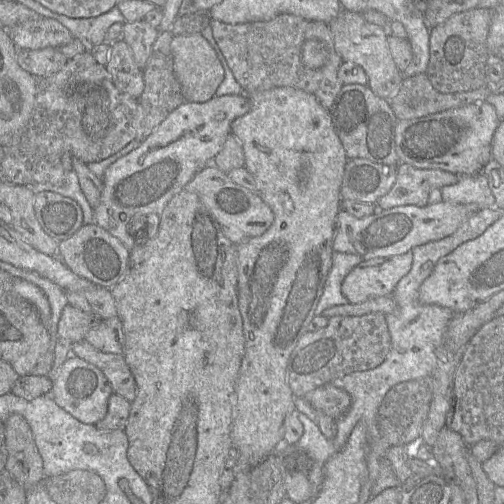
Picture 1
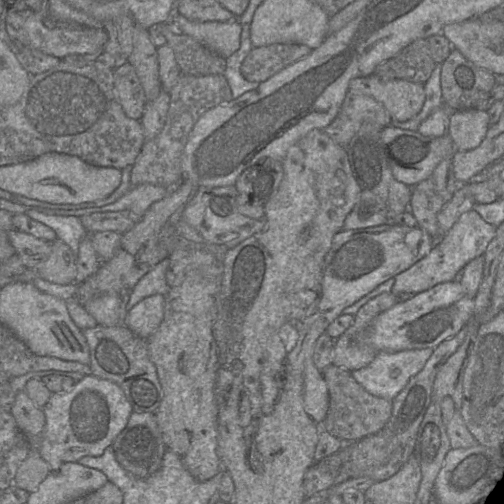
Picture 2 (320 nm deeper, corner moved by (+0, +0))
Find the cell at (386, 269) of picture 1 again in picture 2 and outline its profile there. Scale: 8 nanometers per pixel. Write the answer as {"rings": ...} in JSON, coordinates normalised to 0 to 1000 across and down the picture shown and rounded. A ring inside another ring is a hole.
{"rings":[[[940,415],[919,423],[843,510],[784,548],[778,581],[827,583],[867,563],[909,554],[911,540],[929,520],[960,506],[970,480],[984,466],[984,454],[986,450],[966,442]]]}

